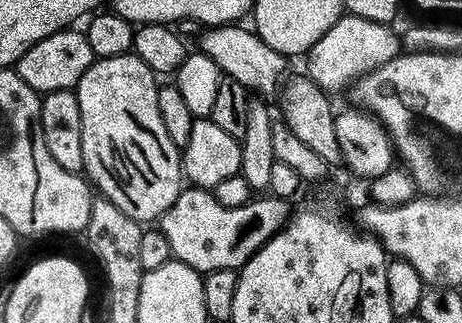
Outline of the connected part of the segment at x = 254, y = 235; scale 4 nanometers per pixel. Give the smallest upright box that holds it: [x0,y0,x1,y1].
[161,188,293,276]

